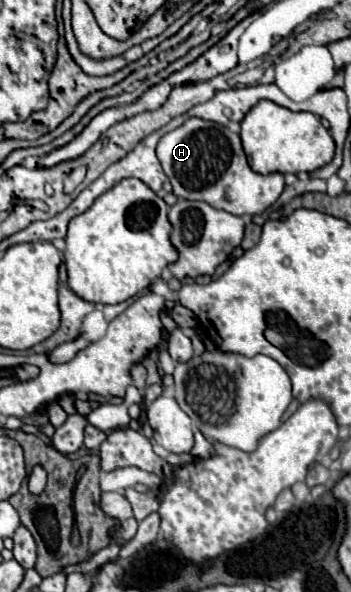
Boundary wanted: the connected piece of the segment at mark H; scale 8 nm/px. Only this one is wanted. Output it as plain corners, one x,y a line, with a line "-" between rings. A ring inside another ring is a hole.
190,118
180,128
160,138
156,156
172,184
172,192
184,200
202,200
212,208
236,216
256,216
272,206
284,190
284,176
258,174
250,168
240,136
226,126
202,118

